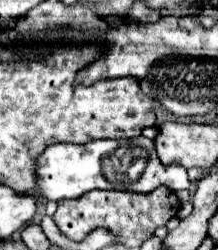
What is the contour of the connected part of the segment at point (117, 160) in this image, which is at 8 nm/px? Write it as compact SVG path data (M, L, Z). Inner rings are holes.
M144 135L130 139L104 139L90 141L86 145L74 143L56 143L50 145L38 159L38 189L50 201L76 199L82 193L94 189L112 189L112 191L132 191L132 193L150 193L156 187L164 185L172 191L188 189L188 173L178 165L162 165L152 139Z

